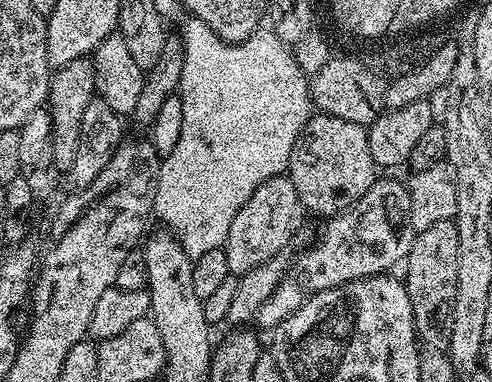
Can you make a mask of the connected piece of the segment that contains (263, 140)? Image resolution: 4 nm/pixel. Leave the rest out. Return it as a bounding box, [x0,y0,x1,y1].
[154,17,313,261]

